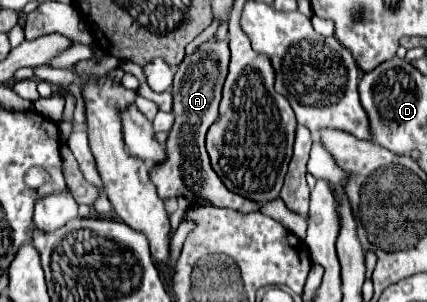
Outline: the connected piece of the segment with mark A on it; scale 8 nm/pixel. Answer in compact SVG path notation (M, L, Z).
M209 40L201 44L201 48L183 60L183 64L175 70L175 82L173 82L173 114L175 124L169 132L165 150L167 150L167 164L163 168L151 168L151 180L157 186L159 196L165 200L169 196L183 194L187 198L203 196L213 206L219 208L233 208L239 212L255 212L259 210L253 200L245 200L243 196L237 196L225 188L221 178L213 172L209 164L209 156L205 152L205 134L209 126L219 118L219 102L221 102L221 90L227 76L227 64L229 64L229 48L225 42Z

